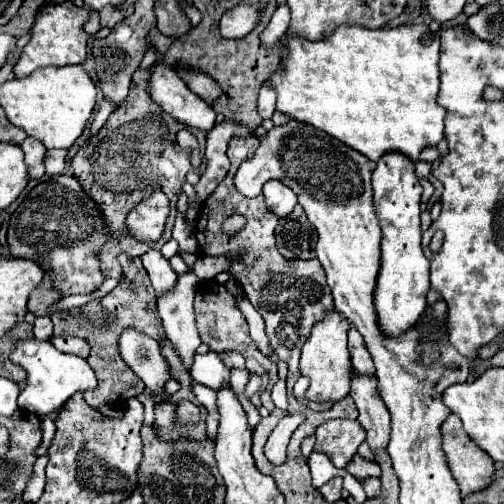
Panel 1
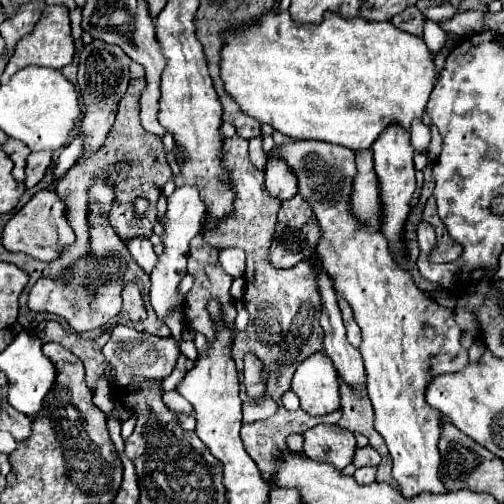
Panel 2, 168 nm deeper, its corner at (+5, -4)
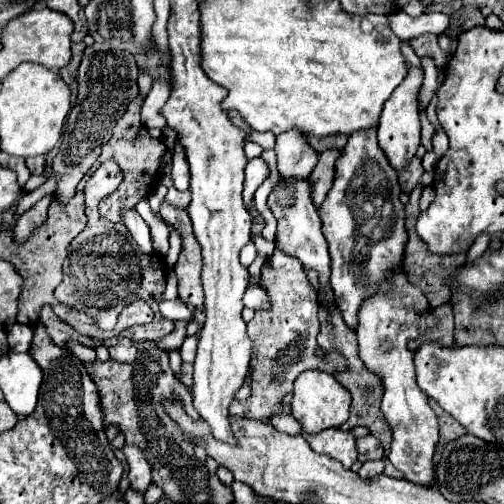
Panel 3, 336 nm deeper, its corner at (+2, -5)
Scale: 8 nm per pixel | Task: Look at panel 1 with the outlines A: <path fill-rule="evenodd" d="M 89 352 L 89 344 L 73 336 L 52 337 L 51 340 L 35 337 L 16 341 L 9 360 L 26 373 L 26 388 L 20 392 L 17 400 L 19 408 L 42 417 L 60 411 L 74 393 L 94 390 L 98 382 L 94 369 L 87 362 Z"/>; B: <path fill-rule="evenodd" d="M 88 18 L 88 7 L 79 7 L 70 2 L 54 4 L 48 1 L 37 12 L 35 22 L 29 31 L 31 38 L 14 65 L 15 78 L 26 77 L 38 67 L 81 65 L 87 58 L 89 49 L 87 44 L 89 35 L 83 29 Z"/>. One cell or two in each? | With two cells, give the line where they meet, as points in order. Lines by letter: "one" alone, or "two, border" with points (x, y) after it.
A: two, border (51, 340), (51, 343), (57, 349), (74, 353), (86, 359)
B: one

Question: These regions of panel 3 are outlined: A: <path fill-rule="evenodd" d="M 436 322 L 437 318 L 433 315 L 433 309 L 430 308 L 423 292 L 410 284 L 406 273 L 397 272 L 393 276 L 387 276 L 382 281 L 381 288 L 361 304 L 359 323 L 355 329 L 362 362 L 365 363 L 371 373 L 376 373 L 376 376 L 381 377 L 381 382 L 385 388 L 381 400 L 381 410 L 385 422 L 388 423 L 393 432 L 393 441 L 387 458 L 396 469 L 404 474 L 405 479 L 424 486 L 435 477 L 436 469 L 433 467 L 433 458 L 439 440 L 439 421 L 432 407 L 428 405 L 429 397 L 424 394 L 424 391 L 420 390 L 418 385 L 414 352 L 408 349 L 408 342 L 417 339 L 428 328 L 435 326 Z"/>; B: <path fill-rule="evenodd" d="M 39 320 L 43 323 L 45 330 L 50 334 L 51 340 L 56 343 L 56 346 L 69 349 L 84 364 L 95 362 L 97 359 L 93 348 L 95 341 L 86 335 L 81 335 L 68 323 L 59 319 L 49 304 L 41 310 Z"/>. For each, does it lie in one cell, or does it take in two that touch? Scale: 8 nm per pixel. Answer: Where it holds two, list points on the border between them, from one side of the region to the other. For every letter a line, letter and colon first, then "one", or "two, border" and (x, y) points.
A: one
B: two, border (67, 347), (65, 342), (69, 338), (74, 338), (92, 348)

